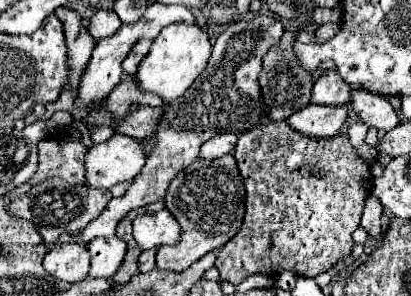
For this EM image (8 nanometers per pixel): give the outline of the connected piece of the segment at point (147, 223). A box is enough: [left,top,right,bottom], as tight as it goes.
[134,209,180,249]

